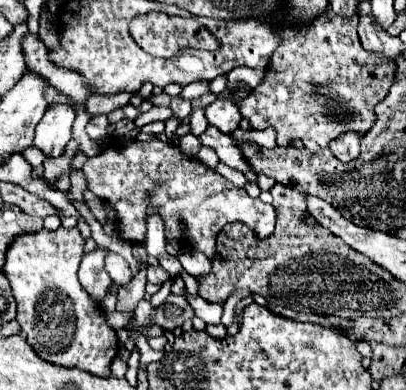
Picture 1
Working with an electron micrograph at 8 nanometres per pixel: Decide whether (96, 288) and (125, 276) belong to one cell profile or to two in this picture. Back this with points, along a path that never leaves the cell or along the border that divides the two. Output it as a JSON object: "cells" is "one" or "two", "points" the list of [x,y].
{"cells":"two","points":[[107,250],[107,255],[104,259],[104,267],[106,273],[109,274],[109,276],[113,279],[115,288]]}

